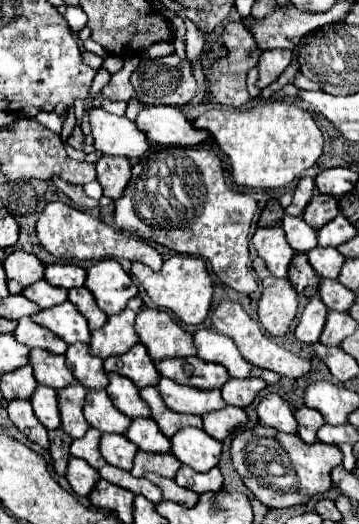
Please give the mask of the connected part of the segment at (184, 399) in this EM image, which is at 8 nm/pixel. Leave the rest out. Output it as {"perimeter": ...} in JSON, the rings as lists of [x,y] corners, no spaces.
{"perimeter":[[[166,377],[160,379],[160,383],[156,385],[156,389],[160,391],[164,403],[178,413],[194,413],[194,415],[202,415],[208,411],[216,411],[222,409],[226,405],[226,401],[220,395],[220,389],[210,389],[210,391],[200,391],[194,387],[186,387],[186,385],[178,385],[176,381],[170,381]]]}

